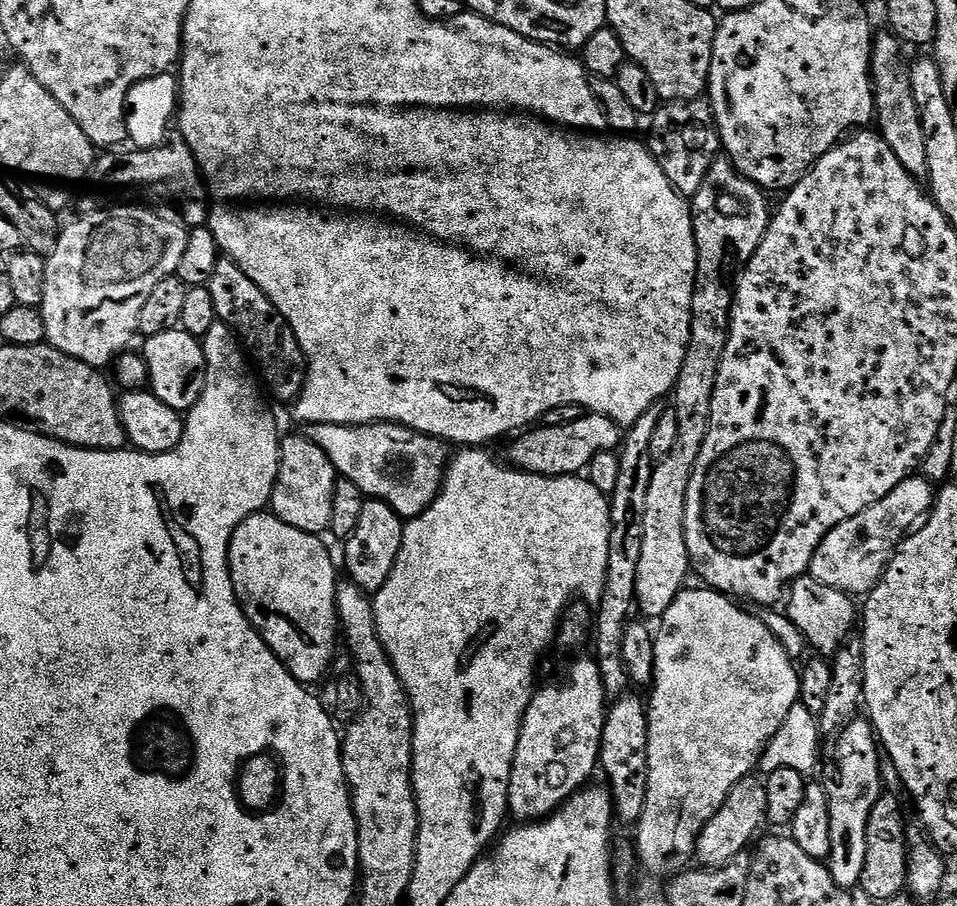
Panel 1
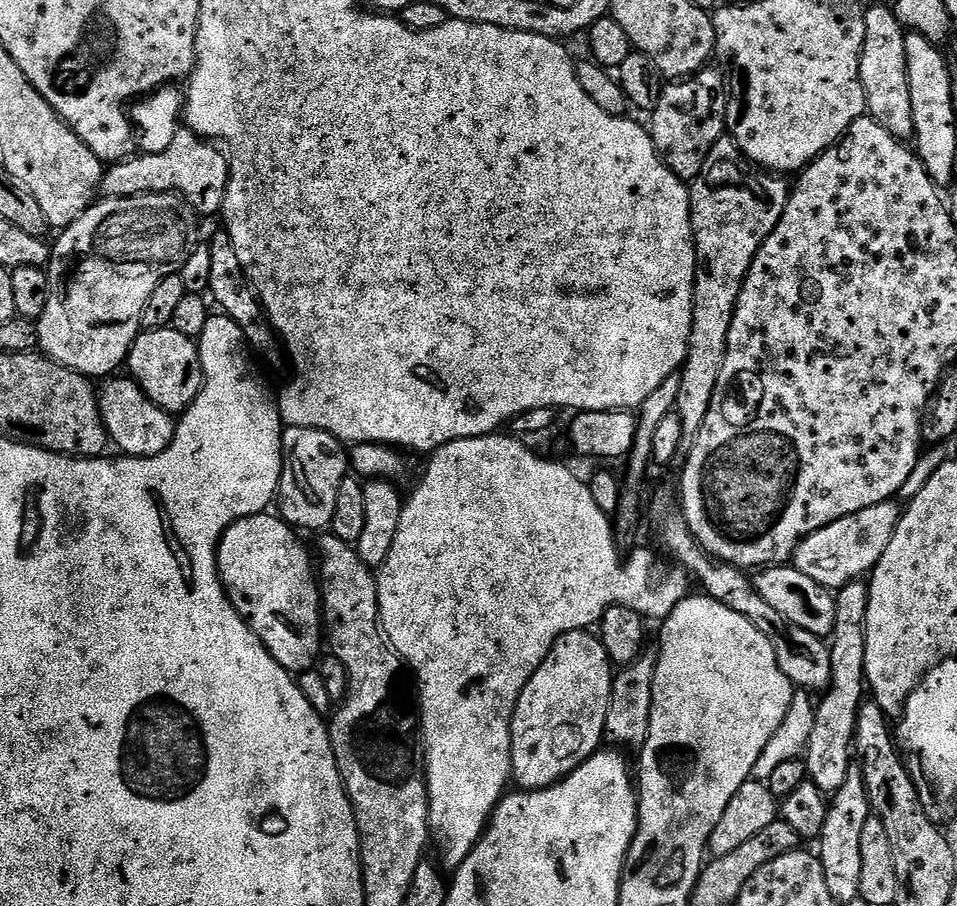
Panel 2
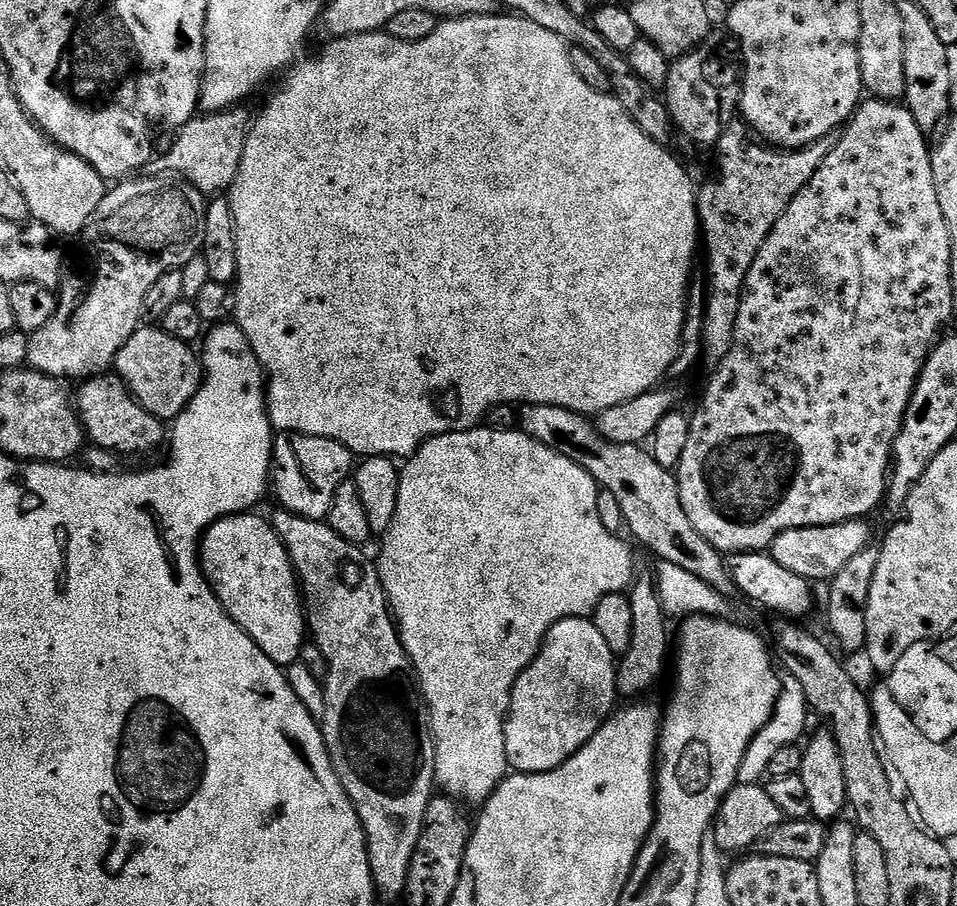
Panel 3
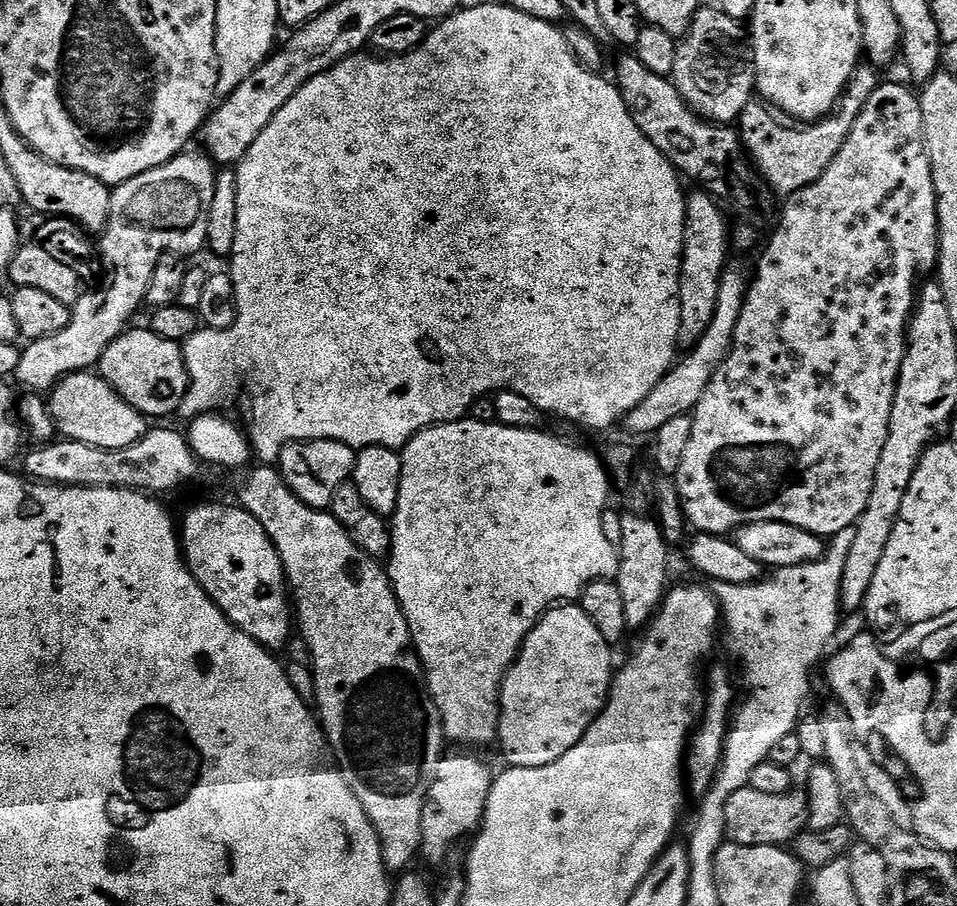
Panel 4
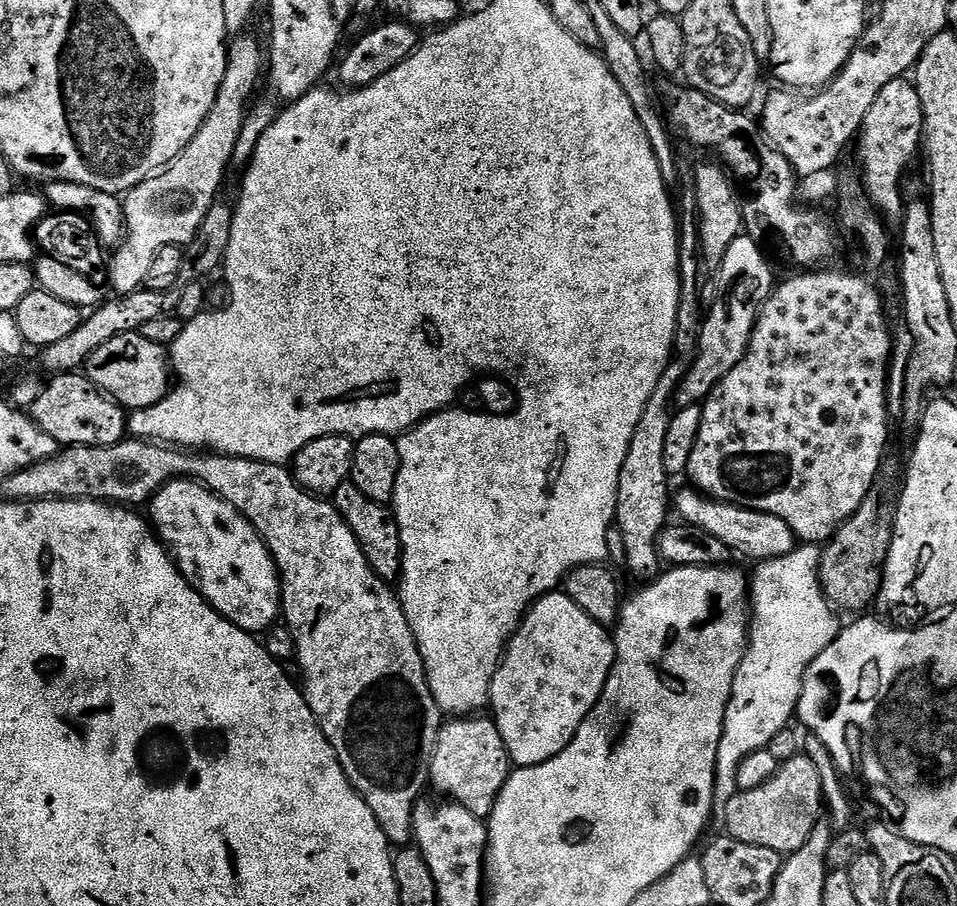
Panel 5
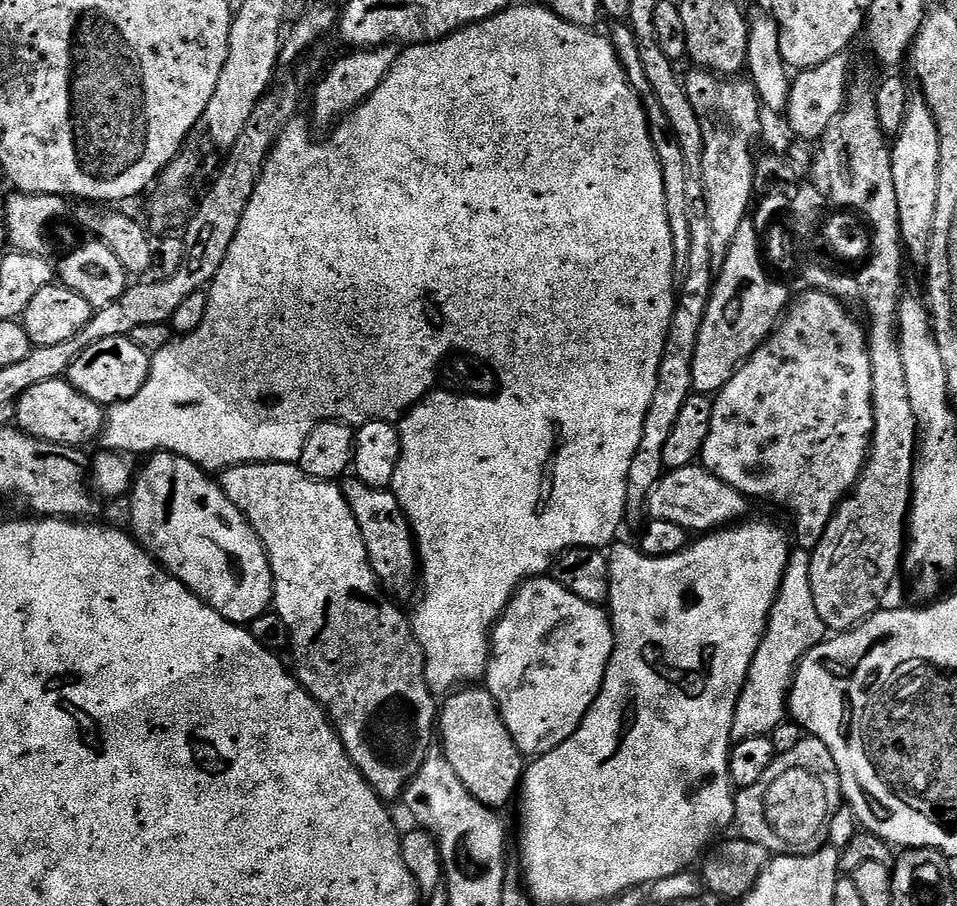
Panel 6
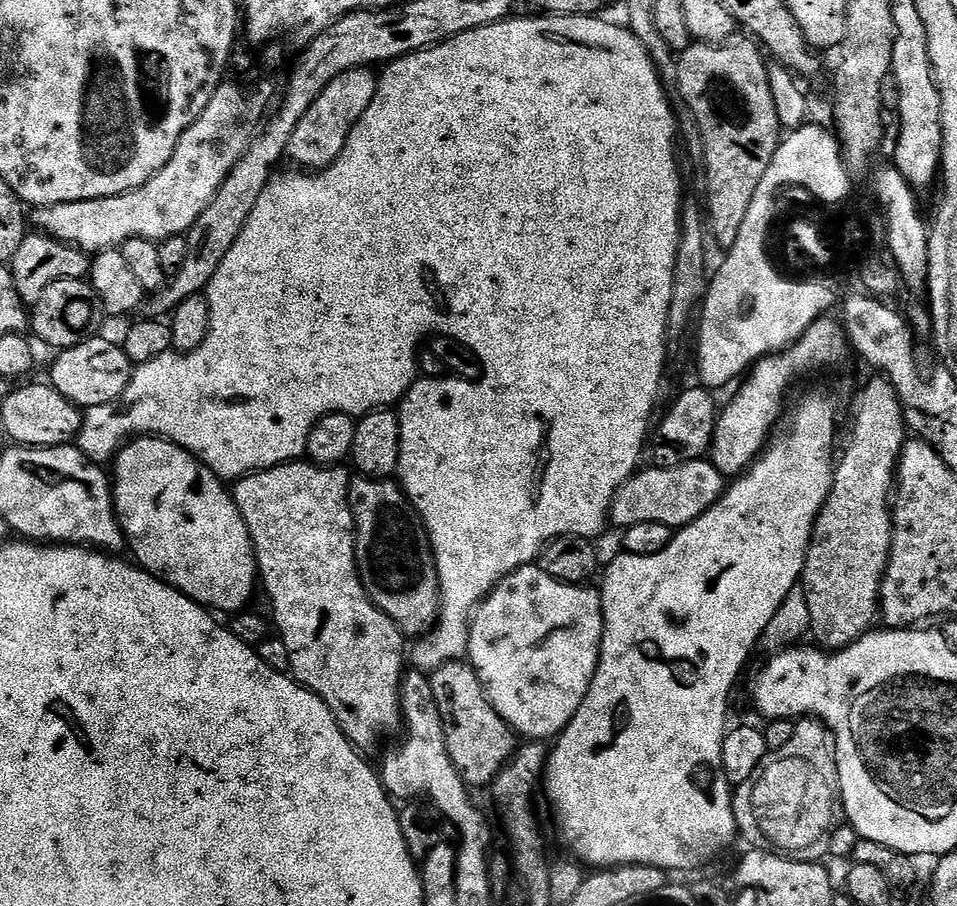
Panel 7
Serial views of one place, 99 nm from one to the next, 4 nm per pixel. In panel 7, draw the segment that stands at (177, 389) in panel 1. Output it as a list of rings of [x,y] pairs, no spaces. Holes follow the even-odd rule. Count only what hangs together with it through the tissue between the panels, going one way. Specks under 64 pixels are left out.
[[[93,338],[73,348],[63,349],[60,356],[52,364],[52,387],[62,394],[71,404],[81,410],[94,406],[102,406],[106,402],[114,402],[126,390],[130,382],[134,365],[126,358],[123,347],[112,340]]]

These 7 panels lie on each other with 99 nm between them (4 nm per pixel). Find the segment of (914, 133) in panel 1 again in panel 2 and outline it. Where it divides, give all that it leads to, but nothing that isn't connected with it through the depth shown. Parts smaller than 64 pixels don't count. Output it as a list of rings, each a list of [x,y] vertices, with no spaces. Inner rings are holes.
[[[876,4],[865,11],[866,38],[860,55],[860,81],[868,103],[867,115],[876,120],[894,138],[908,142],[914,137],[914,113],[910,107],[910,78],[906,74],[906,29],[898,22],[895,11],[884,4]]]

